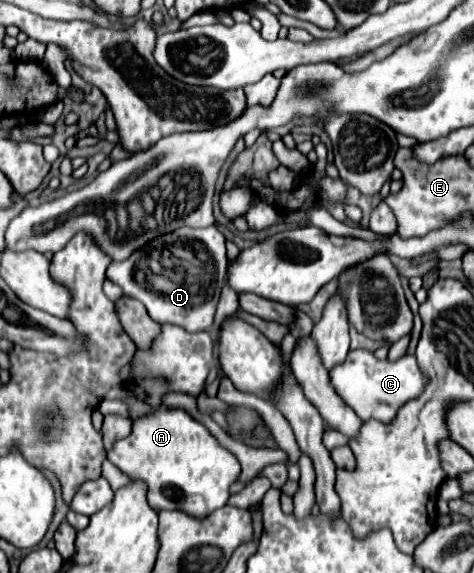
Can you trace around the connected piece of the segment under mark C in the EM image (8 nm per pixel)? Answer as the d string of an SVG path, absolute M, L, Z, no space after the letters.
M356 349L350 351L346 361L340 365L334 365L330 371L330 383L334 391L346 401L348 407L356 411L356 415L366 421L366 419L376 419L382 423L388 423L396 417L398 409L420 395L420 391L426 385L426 377L420 373L420 367L414 359L414 355L404 355L396 363L390 363L388 359L380 361L374 357L374 353L366 349Z

